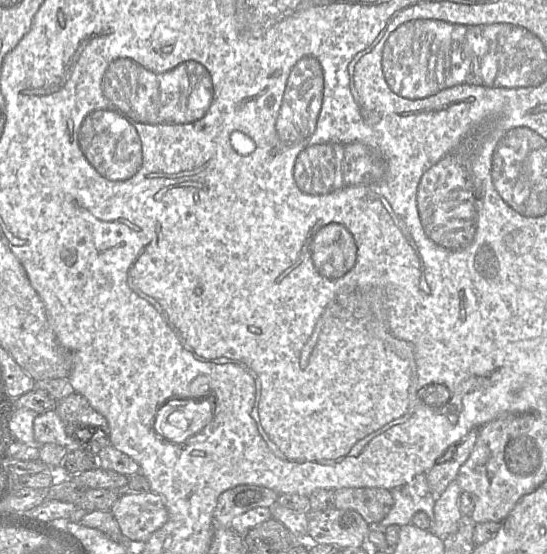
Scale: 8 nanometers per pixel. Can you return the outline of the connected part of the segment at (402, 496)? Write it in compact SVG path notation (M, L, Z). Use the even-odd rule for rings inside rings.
M394 488L390 491L393 495L394 505L388 515L377 525L378 527L384 529L389 525L404 526L410 524L413 515L417 512L426 512L433 521L436 501L434 494L410 495L405 488Z

